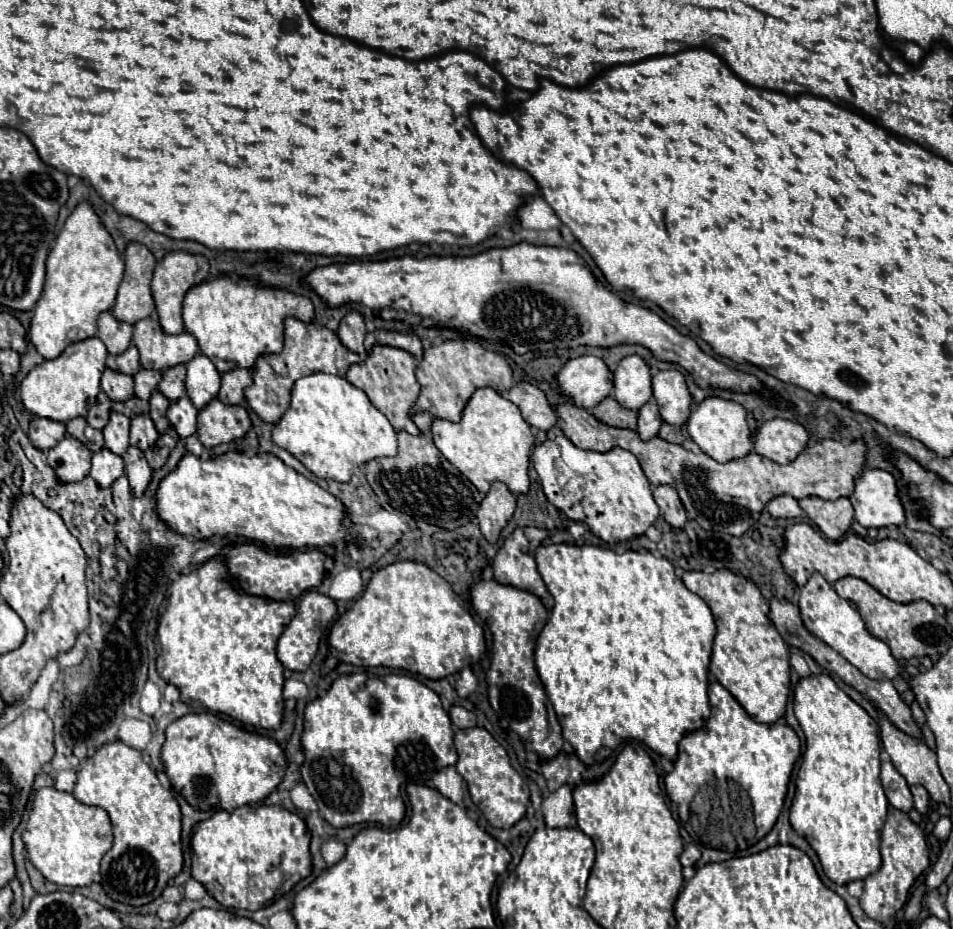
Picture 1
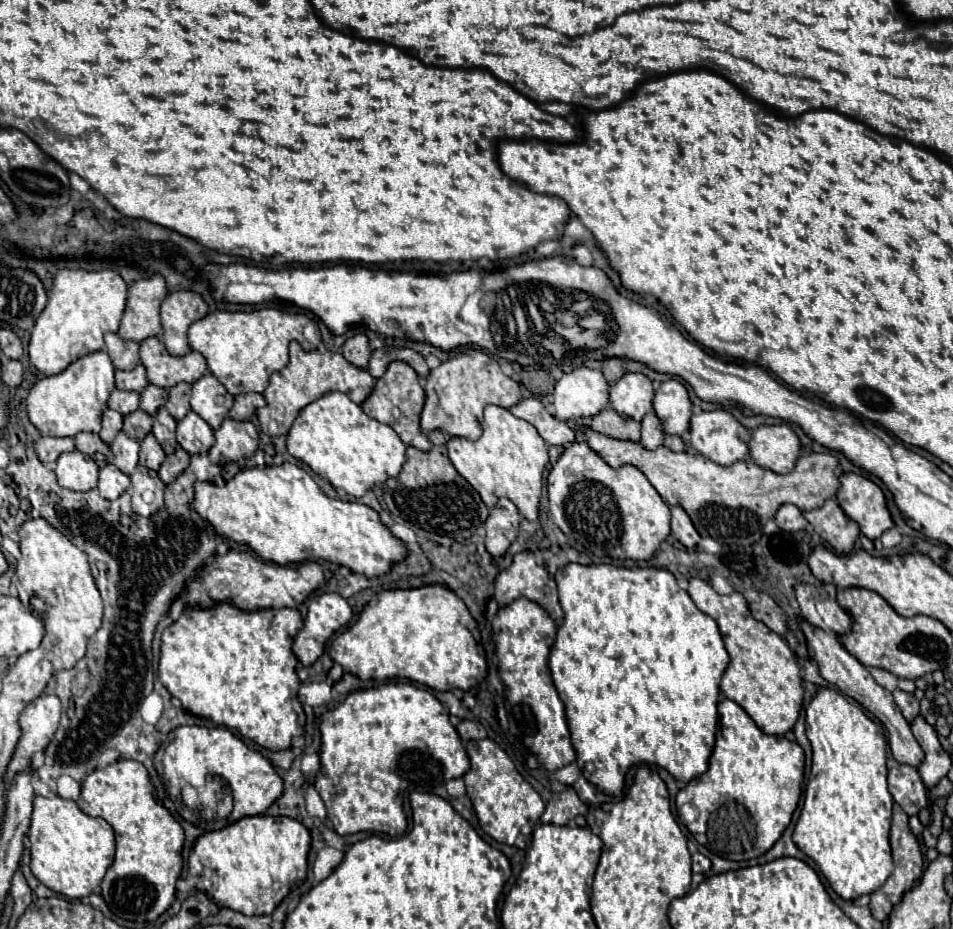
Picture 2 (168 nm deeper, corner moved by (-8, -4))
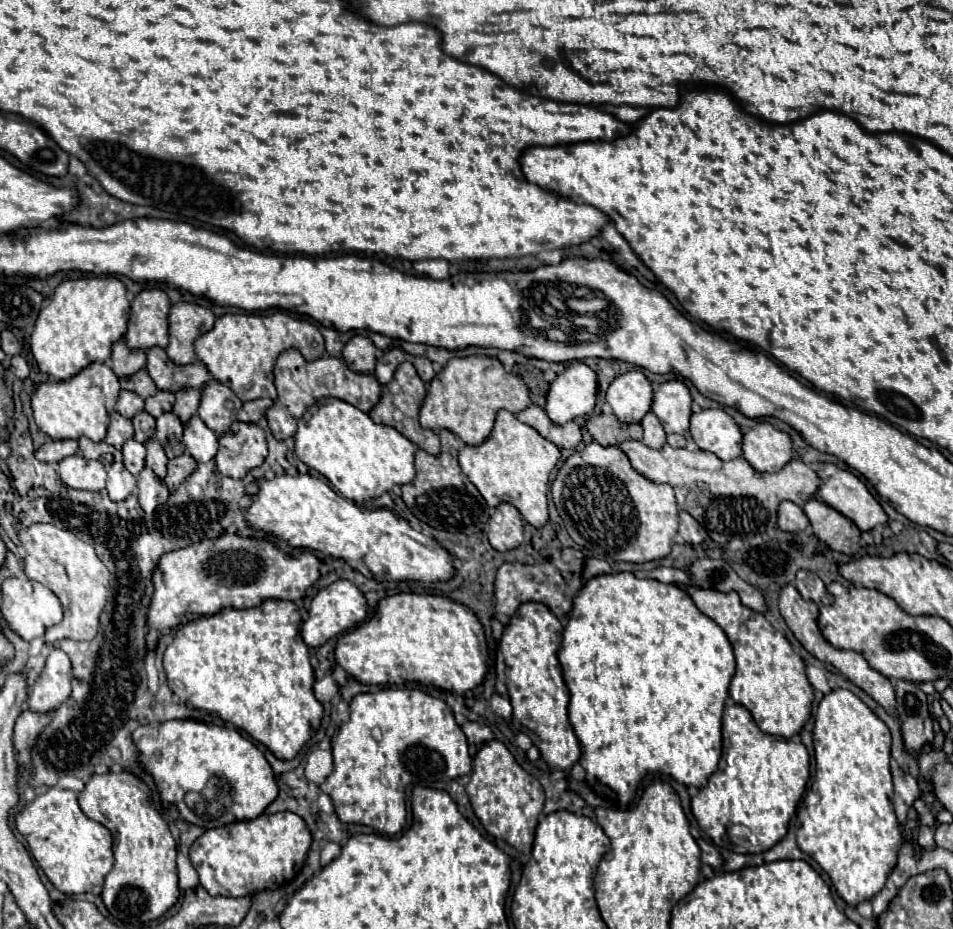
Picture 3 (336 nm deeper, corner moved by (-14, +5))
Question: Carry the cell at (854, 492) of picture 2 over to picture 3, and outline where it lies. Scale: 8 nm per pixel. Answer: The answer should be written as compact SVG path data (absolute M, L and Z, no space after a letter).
M825 463L821 469L817 469L817 475L821 479L821 485L819 485L817 493L813 495L817 501L833 507L835 511L839 511L841 515L851 519L861 531L871 531L875 525L885 525L887 523L887 515L881 509L881 505L873 499L873 495L865 487L865 483L859 477L855 477L851 471L839 469L833 463Z

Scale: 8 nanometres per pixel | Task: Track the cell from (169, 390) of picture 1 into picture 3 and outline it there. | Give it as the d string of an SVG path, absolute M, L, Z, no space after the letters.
M183 389L177 393L177 403L173 405L173 413L179 417L183 425L187 425L189 419L197 415L199 401L201 401L201 391L197 389Z

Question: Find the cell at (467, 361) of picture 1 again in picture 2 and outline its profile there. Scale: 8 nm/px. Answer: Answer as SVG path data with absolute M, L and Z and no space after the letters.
M467 348L433 368L425 382L425 394L427 400L421 412L421 430L427 432L439 428L449 436L463 436L469 440L477 440L481 436L481 418L487 404L509 408L523 398L521 386L501 372L495 358L487 356L479 348Z

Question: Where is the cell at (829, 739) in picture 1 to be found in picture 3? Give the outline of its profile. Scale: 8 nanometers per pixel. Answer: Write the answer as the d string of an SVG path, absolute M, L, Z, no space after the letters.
M835 689L823 697L815 715L815 779L811 791L797 811L797 845L811 855L829 875L837 895L851 907L873 899L885 885L889 873L897 865L897 853L902 844L899 823L893 811L893 779L889 771L891 735L887 725L851 691Z

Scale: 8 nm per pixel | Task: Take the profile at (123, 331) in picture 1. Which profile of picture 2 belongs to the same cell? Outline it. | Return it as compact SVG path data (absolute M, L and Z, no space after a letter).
M105 334L107 354L113 360L113 366L119 370L131 370L139 364L139 344L133 340L123 340L119 334Z

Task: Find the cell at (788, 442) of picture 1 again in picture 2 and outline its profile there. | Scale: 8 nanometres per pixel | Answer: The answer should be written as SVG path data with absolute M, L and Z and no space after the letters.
M787 424L759 426L749 440L749 456L763 468L789 474L801 452L799 436Z

